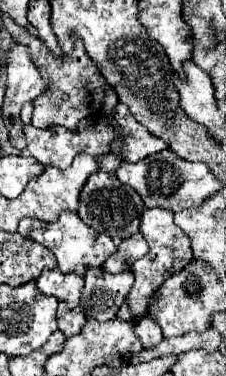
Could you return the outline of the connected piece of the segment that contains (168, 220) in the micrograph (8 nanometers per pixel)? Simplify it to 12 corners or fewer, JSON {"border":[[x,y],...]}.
{"border":[[147,208],[141,234],[149,252],[135,260],[127,296],[135,320],[153,292],[193,260],[173,212]]}

